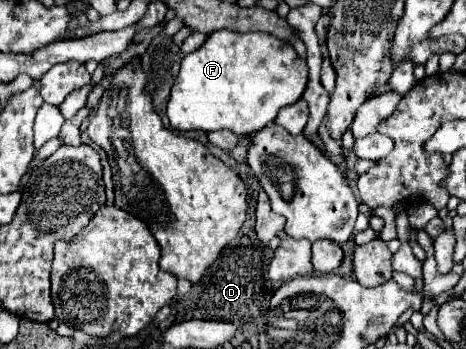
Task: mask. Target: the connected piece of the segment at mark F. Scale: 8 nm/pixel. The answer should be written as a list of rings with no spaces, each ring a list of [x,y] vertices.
[[[221,29],[211,33],[197,51],[183,57],[179,75],[171,87],[167,117],[171,125],[177,129],[201,129],[201,131],[229,129],[235,135],[247,135],[275,121],[277,111],[281,107],[299,101],[305,85],[307,85],[307,63],[297,57],[295,49],[289,43],[269,33],[237,33]]]

